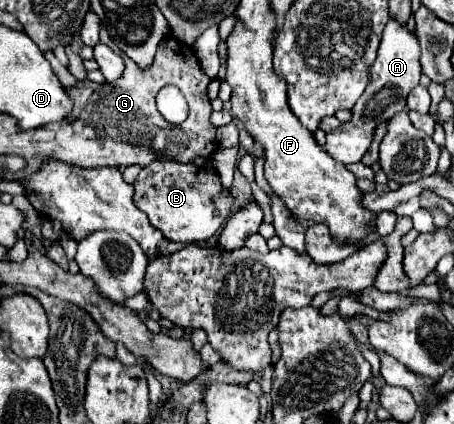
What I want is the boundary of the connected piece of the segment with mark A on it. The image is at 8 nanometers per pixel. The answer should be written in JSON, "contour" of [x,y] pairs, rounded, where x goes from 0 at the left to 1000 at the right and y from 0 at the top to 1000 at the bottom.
{"contour":[[[861,38],[844,71],[830,146],[813,165],[813,203],[773,259],[778,278],[760,288],[742,316],[720,316],[716,354],[725,358],[729,373],[738,373],[751,387],[778,387],[795,377],[795,368],[813,354],[826,297],[835,288],[866,278],[866,269],[883,264],[896,245],[901,217],[923,198],[923,184],[927,184],[923,132],[927,132],[927,113],[919,108],[919,80],[905,75],[896,57],[874,52],[874,42]]]}

